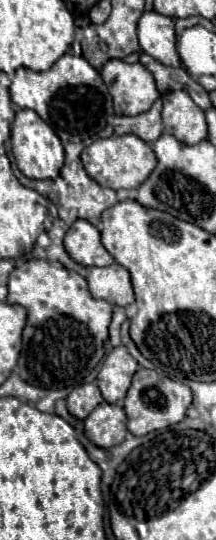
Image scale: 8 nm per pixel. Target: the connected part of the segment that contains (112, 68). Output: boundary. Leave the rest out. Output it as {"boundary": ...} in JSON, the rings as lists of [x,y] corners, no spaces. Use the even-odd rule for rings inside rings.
{"boundary":[[[111,60],[101,68],[101,76],[111,90],[117,114],[135,116],[147,112],[151,104],[161,96],[153,74],[141,64]]]}

